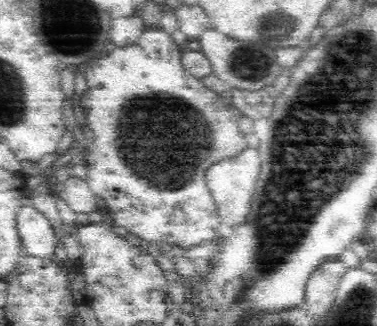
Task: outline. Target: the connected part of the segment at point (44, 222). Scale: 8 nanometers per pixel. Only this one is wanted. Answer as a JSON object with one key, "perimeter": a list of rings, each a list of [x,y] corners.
{"perimeter":[[[24,204],[17,214],[17,227],[25,254],[48,258],[54,256],[56,233],[51,220],[32,204]]]}

